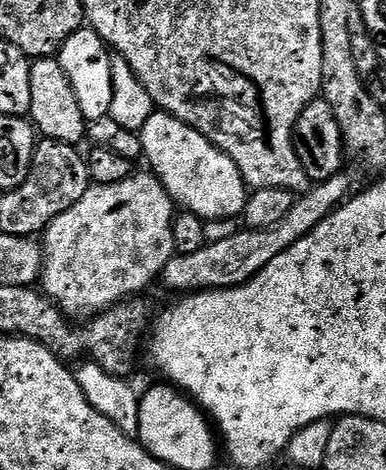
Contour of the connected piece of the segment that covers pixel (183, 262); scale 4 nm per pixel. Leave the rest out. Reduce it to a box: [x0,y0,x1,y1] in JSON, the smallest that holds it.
[161,171,352,294]

